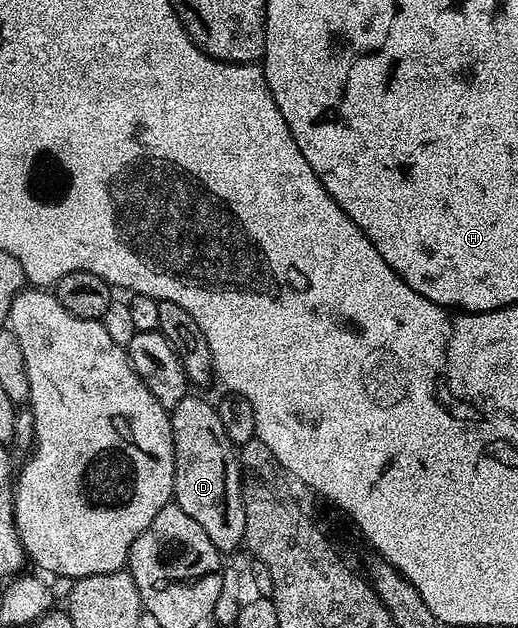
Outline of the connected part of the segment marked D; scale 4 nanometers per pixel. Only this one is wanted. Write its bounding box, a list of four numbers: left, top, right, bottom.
[171,394,247,554]

